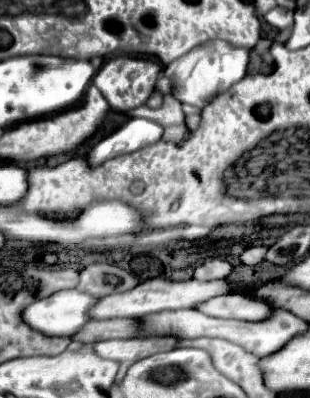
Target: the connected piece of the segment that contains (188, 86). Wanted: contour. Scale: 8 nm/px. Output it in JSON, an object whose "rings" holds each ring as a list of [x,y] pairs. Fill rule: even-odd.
{"rings":[[[214,39],[214,41],[206,41],[198,47],[194,47],[186,55],[182,55],[176,61],[172,61],[170,65],[166,65],[164,75],[174,79],[176,87],[178,87],[178,89],[174,89],[174,97],[180,103],[192,103],[194,107],[202,109],[206,103],[210,103],[212,97],[216,97],[218,93],[230,89],[230,85],[240,81],[246,73],[248,63],[247,49],[232,47],[232,45],[226,45],[226,41]]]}

